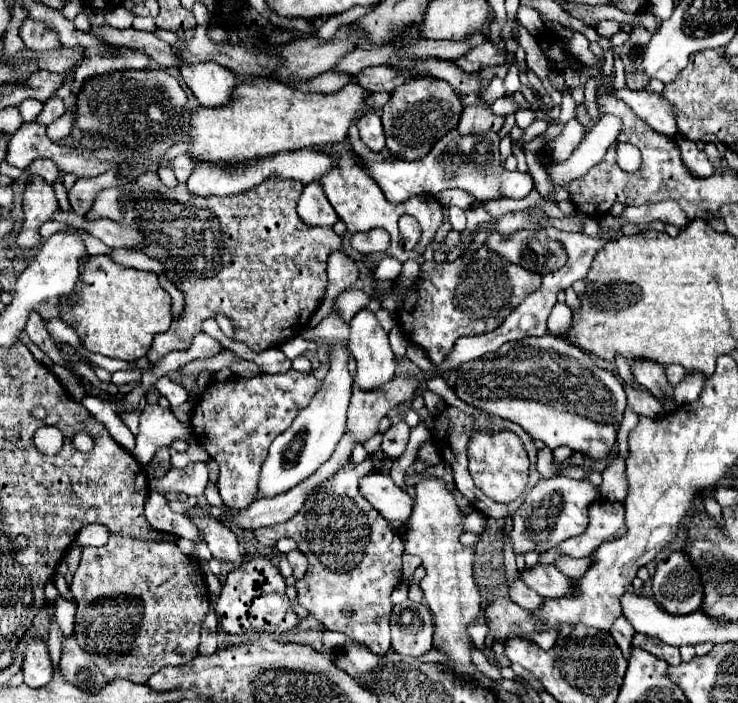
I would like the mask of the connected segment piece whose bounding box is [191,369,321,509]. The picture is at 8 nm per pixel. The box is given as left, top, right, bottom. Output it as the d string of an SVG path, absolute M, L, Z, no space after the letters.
M289 369L279 375L261 373L249 379L233 375L223 383L211 383L207 387L193 407L191 425L195 441L199 441L219 463L217 487L227 507L243 509L251 505L259 481L259 469L267 457L269 445L291 425L299 411L309 405L319 385L321 381L313 375Z

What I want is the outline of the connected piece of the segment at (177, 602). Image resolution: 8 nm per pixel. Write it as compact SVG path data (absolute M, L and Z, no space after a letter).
M109 537L109 541L103 547L85 547L81 555L81 563L73 575L73 585L71 593L77 601L77 619L75 619L75 637L87 645L87 649L93 655L95 665L101 669L101 673L107 677L107 681L113 679L127 679L131 683L147 683L153 673L157 673L163 667L169 665L183 665L185 661L191 661L197 655L197 645L199 645L199 631L201 623L209 611L209 589L205 583L205 575L201 571L201 565L195 557L181 553L177 545L171 543L145 543L145 541L135 541L131 537Z

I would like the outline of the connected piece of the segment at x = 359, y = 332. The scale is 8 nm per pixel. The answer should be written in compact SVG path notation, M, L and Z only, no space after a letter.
M361 309L349 323L351 327L351 335L349 335L349 351L353 353L353 357L357 359L357 375L355 375L355 383L361 389L375 389L379 385L383 385L385 381L389 381L395 373L395 355L391 351L389 339L387 339L387 331L383 331L383 327L379 325L375 313L371 313L369 309Z

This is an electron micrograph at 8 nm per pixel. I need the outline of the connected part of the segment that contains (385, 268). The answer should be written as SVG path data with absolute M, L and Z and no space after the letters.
M385 257L382 259L377 267L372 271L374 280L395 280L400 274L402 264L394 258Z

